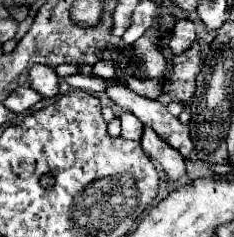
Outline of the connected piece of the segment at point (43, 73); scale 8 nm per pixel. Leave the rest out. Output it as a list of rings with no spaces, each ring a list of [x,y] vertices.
[[[38,65],[30,69],[28,85],[32,85],[44,97],[56,97],[60,93],[58,75],[52,67],[46,67],[46,65]]]

